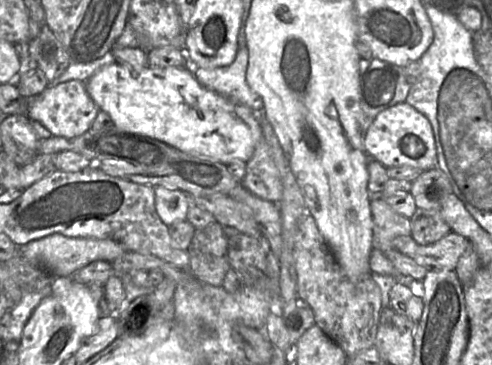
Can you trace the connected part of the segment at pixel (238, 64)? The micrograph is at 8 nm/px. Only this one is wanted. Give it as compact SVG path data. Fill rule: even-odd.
M244 46L238 49L236 58L230 65L212 69L199 67L194 76L205 88L246 105L254 112L263 111L262 98L252 90L246 79L248 61L248 49Z

